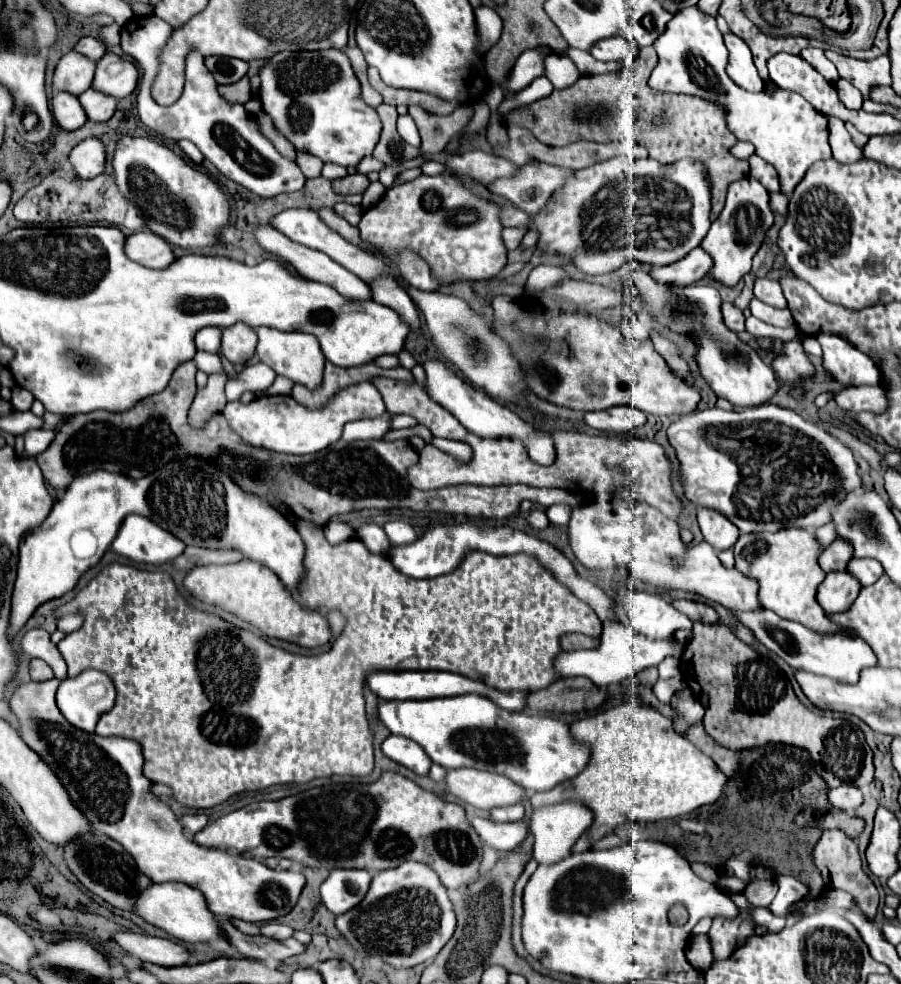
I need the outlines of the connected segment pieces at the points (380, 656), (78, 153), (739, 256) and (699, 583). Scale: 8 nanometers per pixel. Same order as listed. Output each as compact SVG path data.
M296 521L296 529L306 543L306 557L304 557L306 577L304 577L304 583L298 585L298 593L296 593L298 602L314 610L321 609L322 605L327 611L340 611L346 617L346 625L328 653L304 657L304 655L292 655L284 649L276 649L266 639L256 637L250 631L236 629L218 617L210 617L198 609L192 609L184 601L184 597L180 597L180 593L168 573L140 571L130 565L118 565L118 563L108 565L88 583L88 587L84 587L70 603L66 603L62 607L62 613L80 611L84 615L82 627L58 643L58 649L68 663L68 675L78 675L80 667L86 667L86 663L90 663L90 667L100 667L104 673L108 673L118 689L114 709L98 721L96 733L102 737L120 735L120 737L138 739L138 743L142 745L144 757L146 757L144 775L152 783L170 787L172 797L186 807L208 809L208 807L224 803L228 797L242 793L242 791L258 791L258 789L266 789L272 785L286 785L286 783L308 783L316 777L330 777L330 775L364 777L364 775L370 775L370 771L374 769L372 733L368 729L364 697L362 697L364 677L370 669L452 671L452 673L460 673L464 677L476 679L476 681L486 679L486 685L494 687L498 691L528 691L528 693L532 693L532 691L546 689L550 683L554 683L558 679L558 673L554 671L554 659L562 653L562 647L560 647L562 635L568 635L568 633L582 633L588 637L602 635L602 623L598 621L596 613L584 601L578 601L566 587L558 585L558 581L554 581L550 577L550 573L546 573L546 569L542 569L542 565L538 565L538 561L534 561L534 557L530 557L530 555L518 553L518 555L496 557L490 553L472 551L472 553L468 553L468 557L464 557L464 561L460 563L456 573L434 577L434 579L412 579L412 577L398 573L390 565L390 561L386 561L386 555L370 553L358 539L348 539L340 545L330 545L324 539L322 529L314 527L310 521Z
M84 139L72 149L70 163L78 179L94 179L104 171L104 145L98 139Z
M744 177L728 187L726 205L720 217L712 223L708 235L702 239L700 247L712 257L712 267L708 277L722 283L724 287L734 287L752 267L752 257L762 245L766 231L774 225L774 213L770 209L770 193L754 179Z
M622 487L616 491L614 501L610 501L608 505L592 503L592 505L574 507L570 513L570 521L568 521L568 541L570 541L570 549L574 551L576 559L588 569L626 567L638 581L654 589L660 589L660 591L694 593L702 599L708 599L708 601L714 601L714 603L720 603L732 609L758 609L760 607L756 599L758 585L754 585L754 581L750 581L748 577L742 577L742 573L736 573L736 569L724 569L716 557L716 549L710 547L708 543L702 541L694 547L686 547L678 537L678 529L680 527L676 521L668 519L652 505L644 501L630 503L630 489Z

